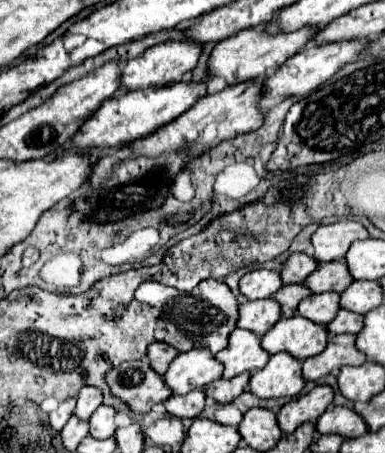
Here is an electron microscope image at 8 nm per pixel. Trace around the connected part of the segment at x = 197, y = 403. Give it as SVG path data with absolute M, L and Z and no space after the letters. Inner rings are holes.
M196 389L196 391L190 391L186 395L170 395L164 401L164 407L166 407L168 415L174 415L178 419L184 419L184 417L194 419L202 413L204 401L206 401L206 395Z

